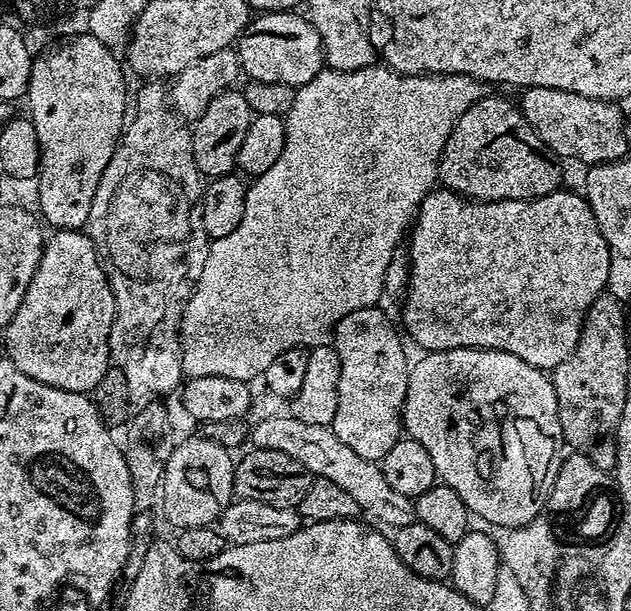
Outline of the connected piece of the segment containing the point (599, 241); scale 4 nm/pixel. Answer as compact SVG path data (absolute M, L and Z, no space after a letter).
M434 189L430 192L422 202L420 208L416 211L416 218L410 227L410 234L406 239L406 247L408 243L408 252L406 258L408 260L408 285L402 296L404 302L404 331L403 334L413 339L418 346L424 347L425 352L429 351L449 351L450 349L458 349L459 347L479 347L486 351L501 351L502 353L514 353L514 357L518 357L522 361L526 361L526 365L536 367L538 370L548 373L553 367L562 365L562 361L566 361L566 357L570 357L572 350L578 345L578 337L580 336L580 326L584 324L584 315L590 309L590 305L599 295L605 294L605 287L607 285L607 271L609 263L613 257L606 241L603 239L602 233L599 231L598 222L595 221L594 213L591 212L591 207L588 204L585 196L578 193L575 195L572 191L564 191L565 189L557 189L551 191L548 195L543 195L537 199L503 199L502 201L494 201L493 203L486 203L477 201L475 199L466 199L462 195L457 195L455 191L447 189Z

